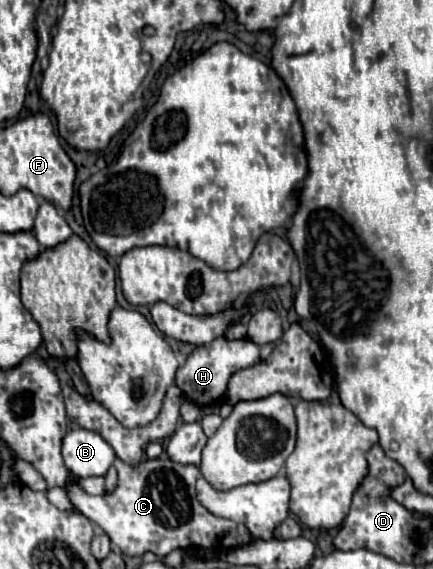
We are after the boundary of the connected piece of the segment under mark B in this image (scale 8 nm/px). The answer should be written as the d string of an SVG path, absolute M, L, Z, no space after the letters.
M77 428L63 440L63 460L67 468L81 478L105 476L115 458L113 448L97 432Z

